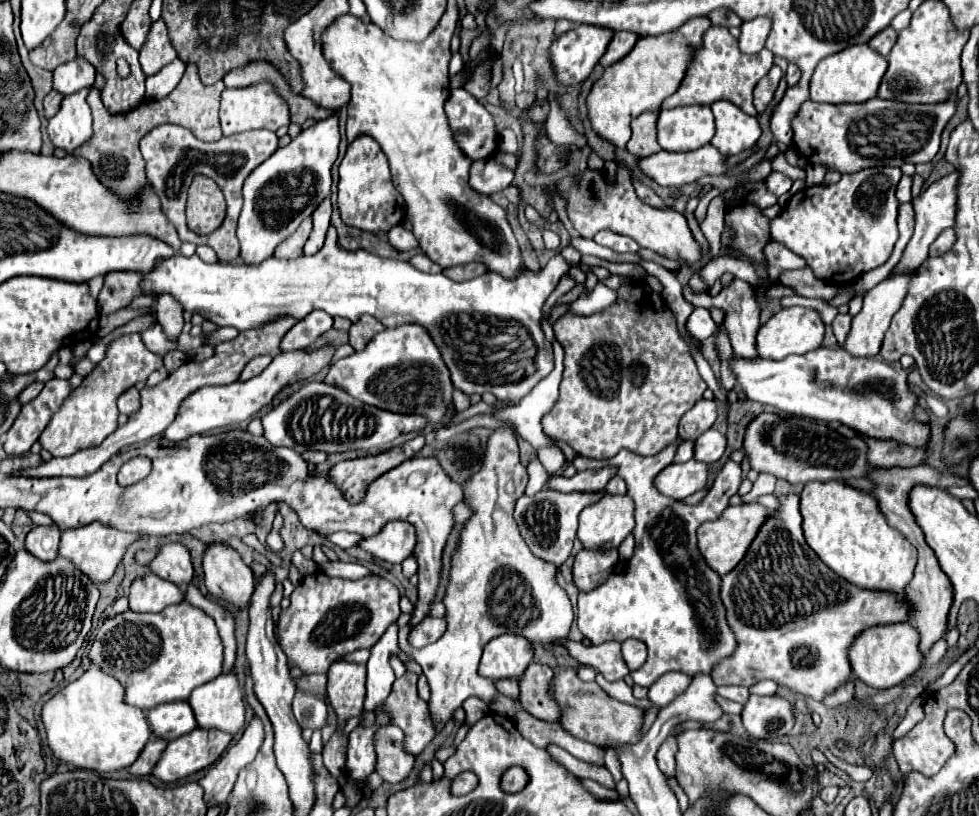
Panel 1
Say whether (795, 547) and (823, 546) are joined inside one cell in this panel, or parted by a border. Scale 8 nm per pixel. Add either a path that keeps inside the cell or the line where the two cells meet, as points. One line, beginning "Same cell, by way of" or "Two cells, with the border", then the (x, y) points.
Two cells, with the border (798, 495), (800, 497), (802, 530), (804, 531), (807, 545), (837, 575), (860, 587)

